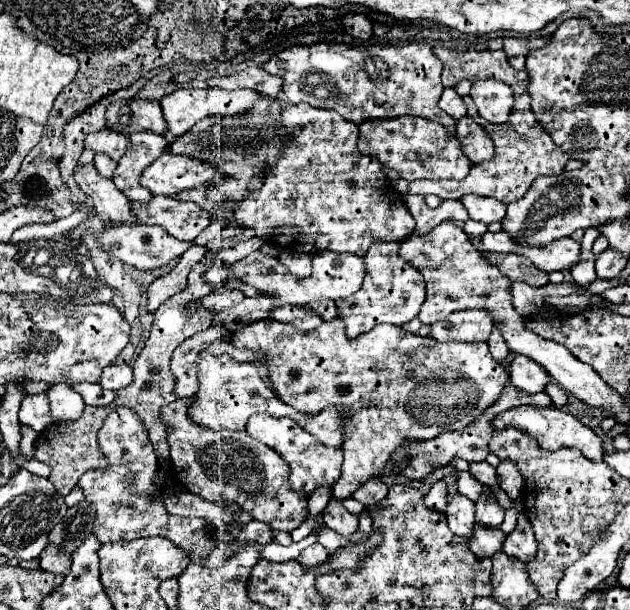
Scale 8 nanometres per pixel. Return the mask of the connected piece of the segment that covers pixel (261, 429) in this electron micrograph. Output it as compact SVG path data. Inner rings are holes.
M253 415L247 423L247 433L255 437L257 441L269 445L273 451L277 451L289 465L289 485L293 491L311 495L319 485L333 485L341 477L341 463L343 463L343 451L341 449L329 449L321 445L313 435L303 431L297 423L293 423L289 417L269 417L269 415Z

